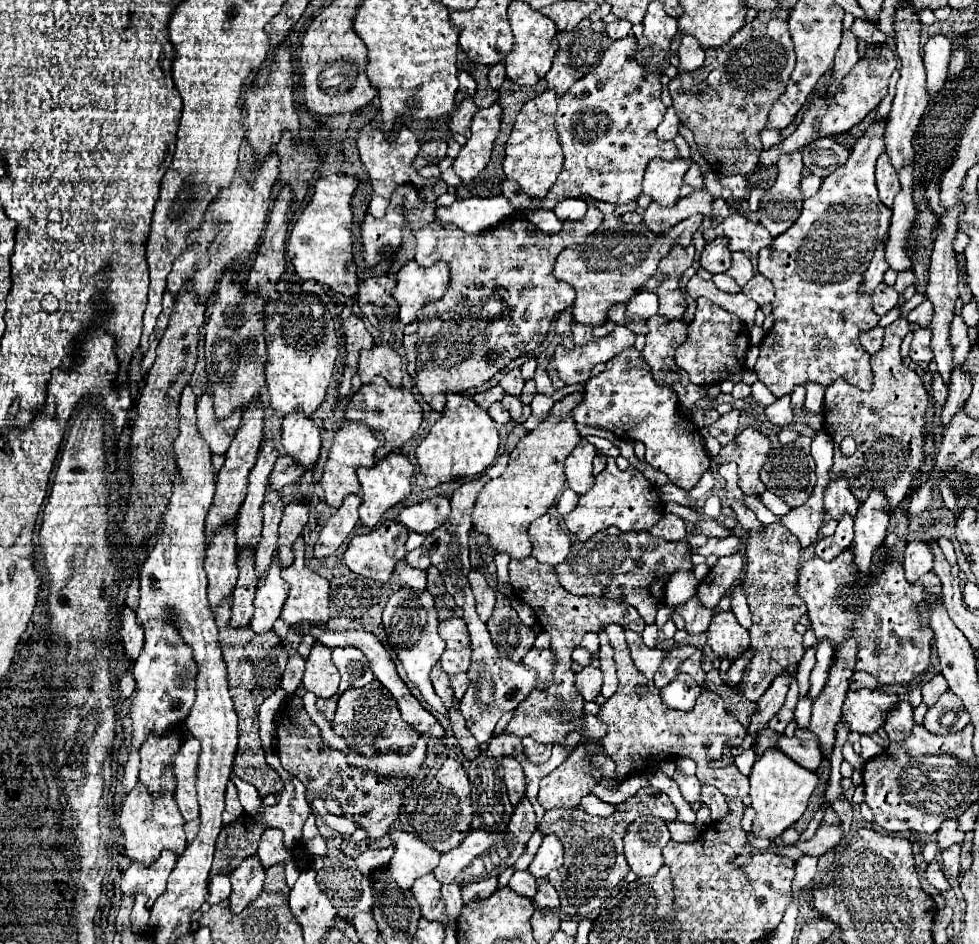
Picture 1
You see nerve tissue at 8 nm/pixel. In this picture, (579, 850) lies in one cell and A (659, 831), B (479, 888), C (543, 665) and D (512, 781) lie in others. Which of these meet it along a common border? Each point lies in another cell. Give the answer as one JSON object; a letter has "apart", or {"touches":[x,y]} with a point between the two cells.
{"A":{"touches":[627,828]},"B":"apart","C":"apart","D":"apart"}

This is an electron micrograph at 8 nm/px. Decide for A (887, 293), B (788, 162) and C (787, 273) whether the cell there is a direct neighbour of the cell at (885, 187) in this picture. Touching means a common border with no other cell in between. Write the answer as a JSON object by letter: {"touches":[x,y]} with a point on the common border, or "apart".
{"A":"apart","B":"apart","C":{"touches":[875,182]}}

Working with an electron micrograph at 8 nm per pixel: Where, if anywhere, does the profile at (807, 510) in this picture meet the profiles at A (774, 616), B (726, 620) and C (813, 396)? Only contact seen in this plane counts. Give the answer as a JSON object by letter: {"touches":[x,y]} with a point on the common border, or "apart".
{"A":{"touches":[792,533]},"B":"apart","C":"apart"}

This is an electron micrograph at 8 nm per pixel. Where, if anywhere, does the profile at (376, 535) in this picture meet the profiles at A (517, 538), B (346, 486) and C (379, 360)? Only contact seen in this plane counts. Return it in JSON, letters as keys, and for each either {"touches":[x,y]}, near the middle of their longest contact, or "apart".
{"A":"apart","B":"apart","C":"apart"}

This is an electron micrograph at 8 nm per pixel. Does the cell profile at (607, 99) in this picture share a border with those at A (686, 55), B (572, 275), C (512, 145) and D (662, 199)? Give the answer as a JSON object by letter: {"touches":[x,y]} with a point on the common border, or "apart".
{"A":"apart","B":{"touches":[600,200]},"C":{"touches":[559,171]},"D":{"touches":[647,165]}}

